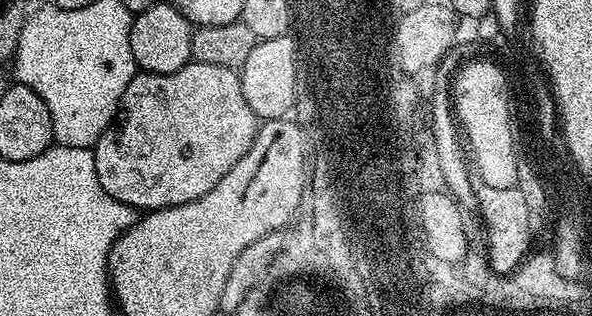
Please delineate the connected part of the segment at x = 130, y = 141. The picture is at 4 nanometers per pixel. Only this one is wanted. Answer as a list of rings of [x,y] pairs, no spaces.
[[[191,61],[186,67],[175,73],[166,75],[138,73],[133,76],[131,85],[127,85],[127,89],[123,93],[119,114],[99,137],[97,146],[92,148],[95,157],[95,173],[99,173],[99,185],[103,185],[103,189],[107,189],[107,193],[111,193],[111,197],[115,197],[115,201],[125,203],[128,207],[134,209],[142,207],[140,210],[148,213],[164,207],[183,205],[187,201],[195,201],[199,197],[203,197],[203,193],[211,193],[211,189],[215,189],[215,185],[219,185],[219,181],[223,181],[225,174],[241,160],[243,153],[247,153],[247,149],[251,149],[257,136],[258,126],[257,115],[251,109],[251,105],[247,105],[247,97],[243,97],[241,77],[234,68],[223,65],[203,65]]]

